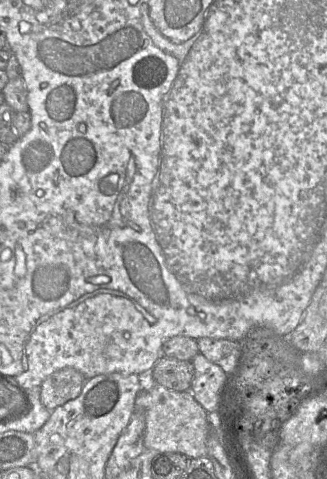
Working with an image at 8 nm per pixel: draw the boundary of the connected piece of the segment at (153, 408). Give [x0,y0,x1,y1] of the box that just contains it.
[135,384,210,459]

